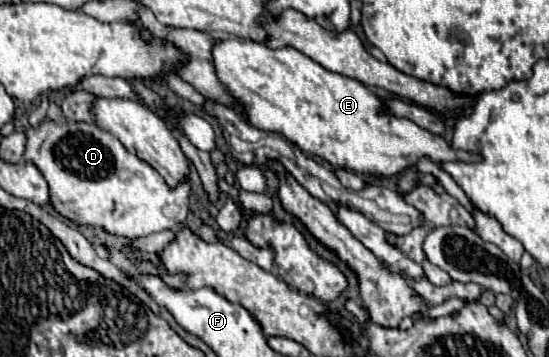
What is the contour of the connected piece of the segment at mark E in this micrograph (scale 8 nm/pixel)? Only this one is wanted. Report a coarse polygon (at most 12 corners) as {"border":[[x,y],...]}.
{"border":[[225,38],[219,80],[305,154],[391,178],[481,160],[295,48]]}

